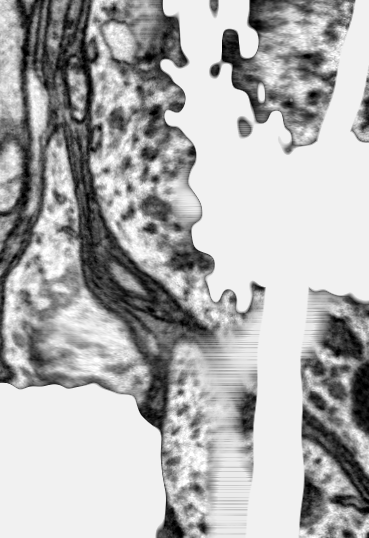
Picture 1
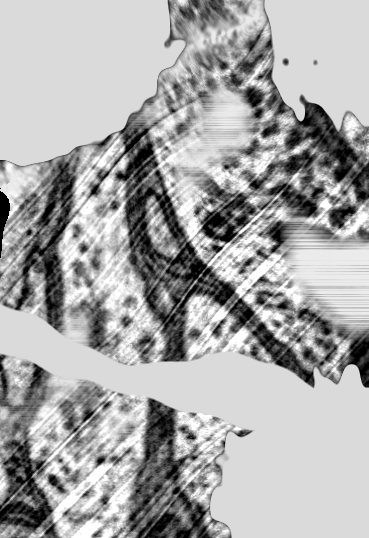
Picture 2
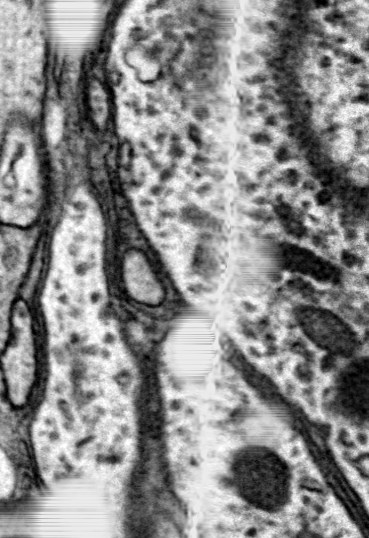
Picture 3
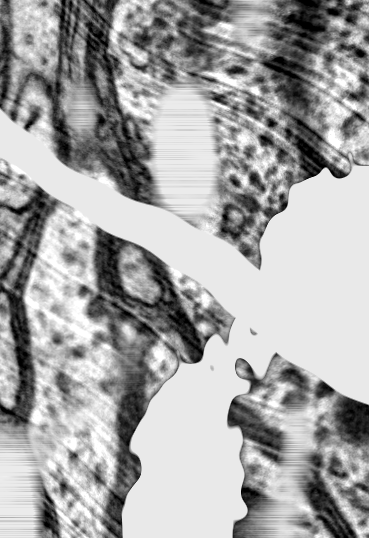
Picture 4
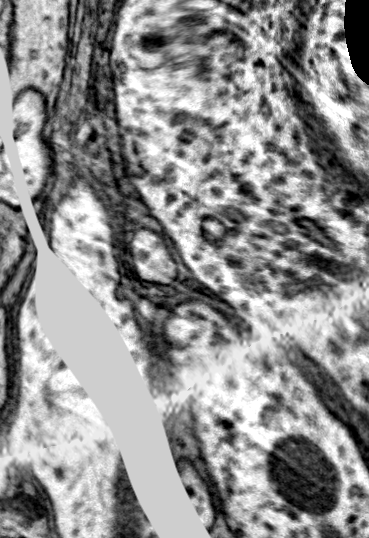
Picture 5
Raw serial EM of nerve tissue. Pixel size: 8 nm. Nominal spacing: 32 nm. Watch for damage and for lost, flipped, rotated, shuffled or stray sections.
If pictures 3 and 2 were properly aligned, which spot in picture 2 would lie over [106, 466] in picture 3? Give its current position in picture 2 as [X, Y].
[107, 468]

